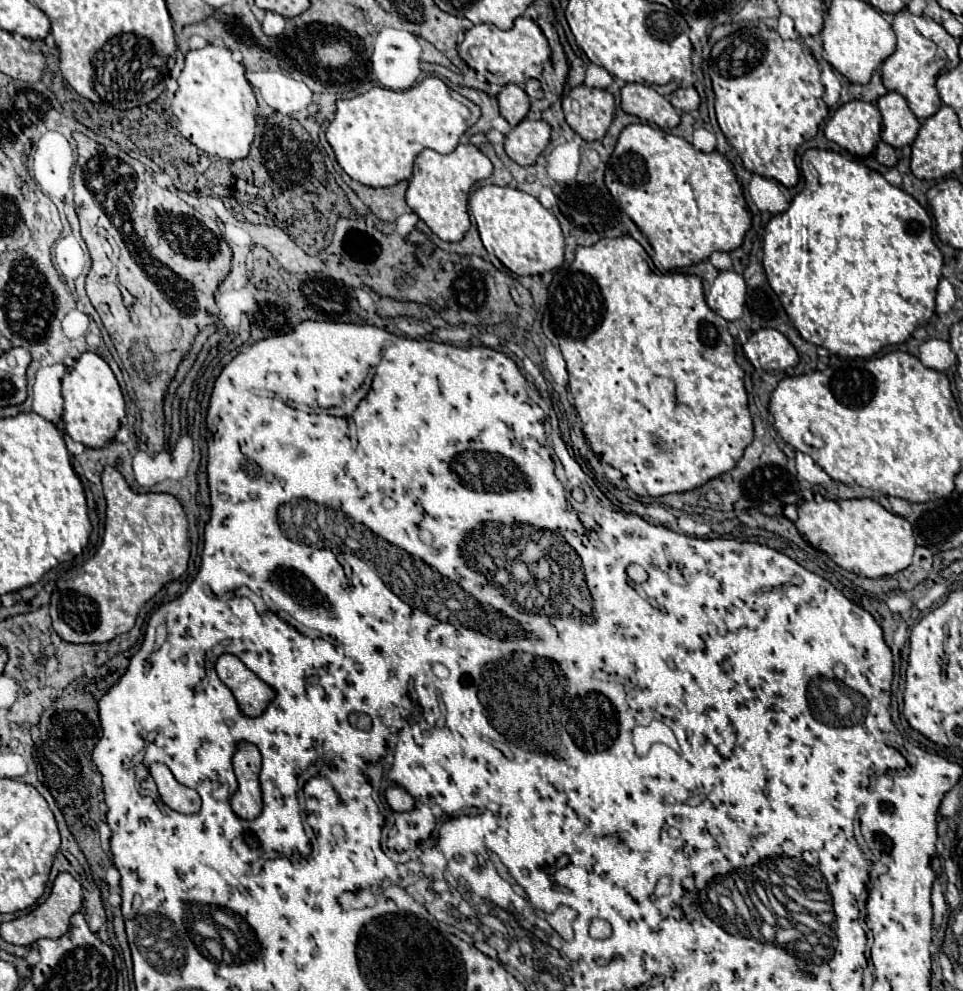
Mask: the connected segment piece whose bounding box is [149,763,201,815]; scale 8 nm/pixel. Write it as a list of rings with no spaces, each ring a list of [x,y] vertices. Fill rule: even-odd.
[[[153,763],[149,767],[149,771],[151,771],[151,775],[159,787],[161,801],[165,801],[165,805],[169,805],[173,811],[193,815],[201,809],[201,797],[198,793],[177,781],[173,781],[173,775],[165,765]]]

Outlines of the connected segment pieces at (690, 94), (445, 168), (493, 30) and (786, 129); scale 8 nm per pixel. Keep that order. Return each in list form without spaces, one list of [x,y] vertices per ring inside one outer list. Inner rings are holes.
[[[693,87],[677,89],[671,93],[671,105],[679,111],[695,111],[699,107],[699,93]]]
[[[459,143],[457,149],[449,155],[435,153],[425,149],[413,167],[413,177],[407,189],[407,205],[429,225],[429,229],[441,237],[443,241],[459,241],[463,239],[465,231],[469,229],[469,213],[467,213],[467,199],[473,183],[489,177],[493,173],[493,165],[487,155],[483,155],[471,143]]]
[[[517,17],[513,29],[509,31],[501,31],[495,25],[487,25],[487,23],[475,25],[465,33],[465,41],[459,47],[459,55],[471,69],[483,75],[489,83],[523,85],[529,79],[541,77],[543,63],[549,59],[551,51],[549,51],[547,37],[539,29],[539,25],[531,19]]]
[[[747,27],[723,37],[713,45],[709,75],[715,91],[715,113],[719,127],[729,145],[743,159],[745,169],[755,175],[775,179],[785,187],[795,187],[799,181],[795,151],[803,141],[815,137],[819,123],[827,117],[827,107],[821,101],[825,87],[821,83],[821,71],[815,57],[807,53],[799,41],[781,39],[773,29]]]

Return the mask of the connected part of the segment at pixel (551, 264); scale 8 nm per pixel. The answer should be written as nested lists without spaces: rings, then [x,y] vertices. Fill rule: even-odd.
[[[483,185],[471,195],[469,209],[477,221],[485,249],[491,251],[511,273],[537,275],[563,265],[565,241],[559,221],[537,201],[537,197],[513,187]]]

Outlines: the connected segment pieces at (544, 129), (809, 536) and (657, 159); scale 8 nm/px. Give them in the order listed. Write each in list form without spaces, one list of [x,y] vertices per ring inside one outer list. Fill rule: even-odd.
[[[523,119],[505,137],[505,151],[519,165],[535,165],[537,155],[541,155],[549,143],[549,135],[551,127],[545,121]]]
[[[847,499],[847,501],[803,501],[799,505],[799,519],[795,521],[801,537],[815,549],[827,553],[839,567],[863,577],[885,577],[911,565],[915,539],[911,525],[889,513],[873,499]]]
[[[647,123],[627,125],[621,131],[615,151],[611,153],[605,169],[605,185],[619,207],[647,235],[655,252],[653,263],[662,273],[705,261],[713,251],[737,249],[751,227],[751,217],[741,193],[741,185],[737,183],[737,177],[725,155],[721,155],[719,151],[697,151],[683,137],[665,133],[659,127],[651,127]]]

